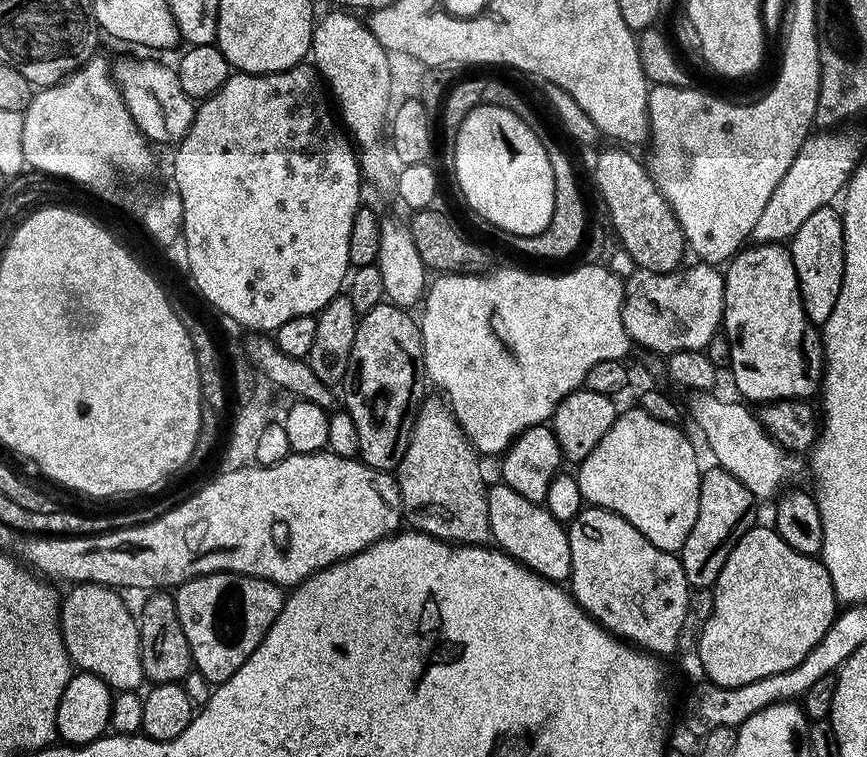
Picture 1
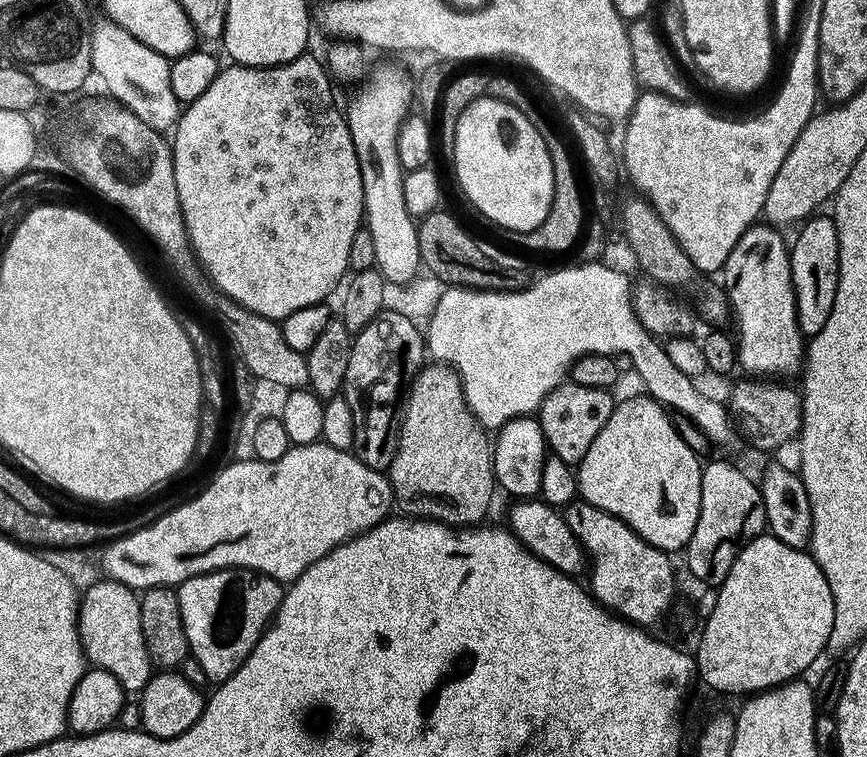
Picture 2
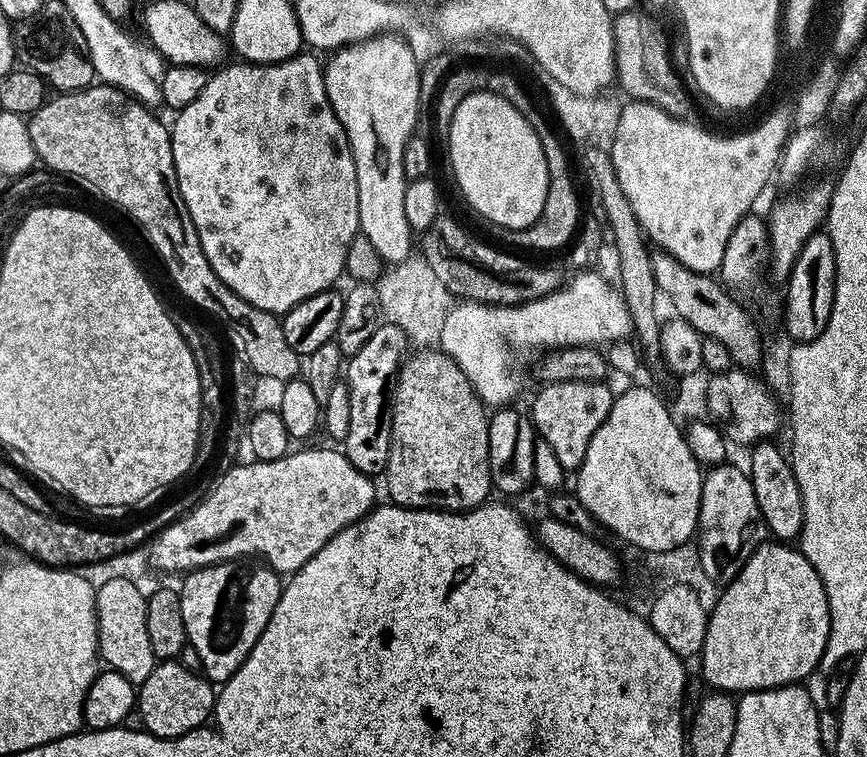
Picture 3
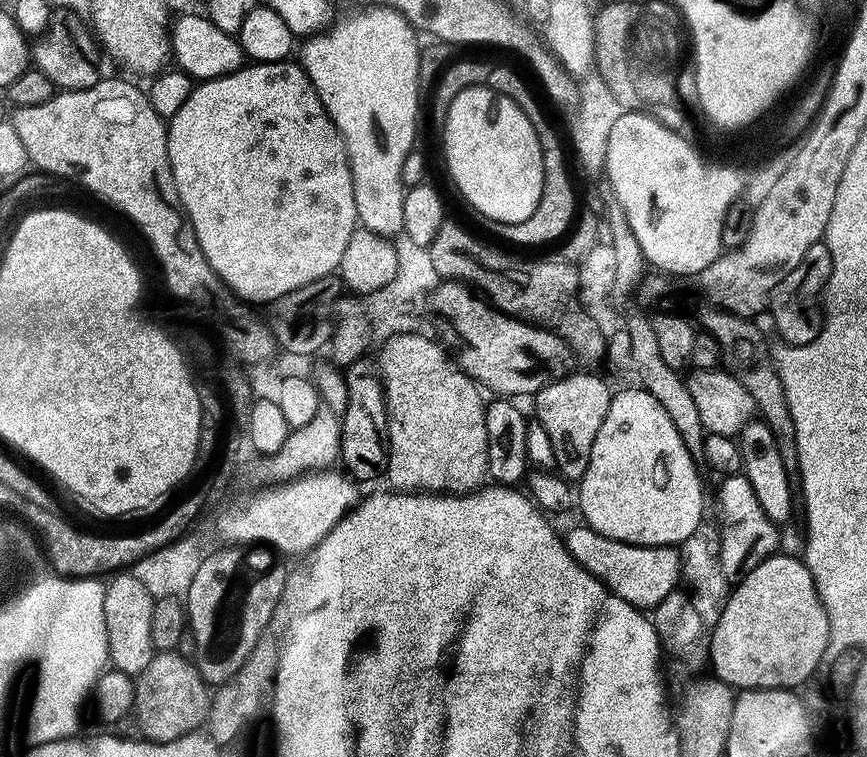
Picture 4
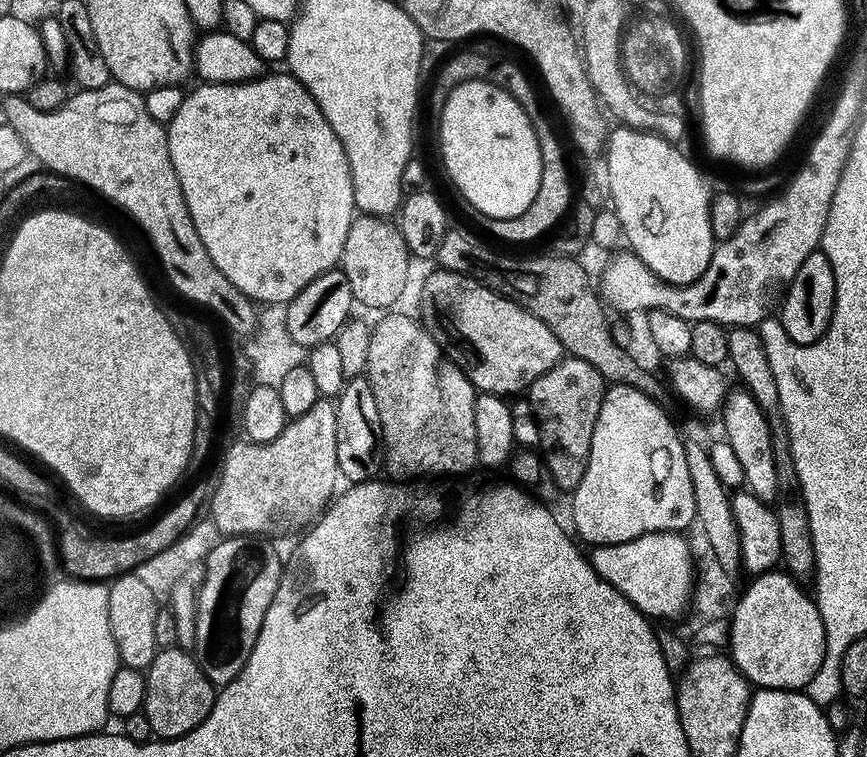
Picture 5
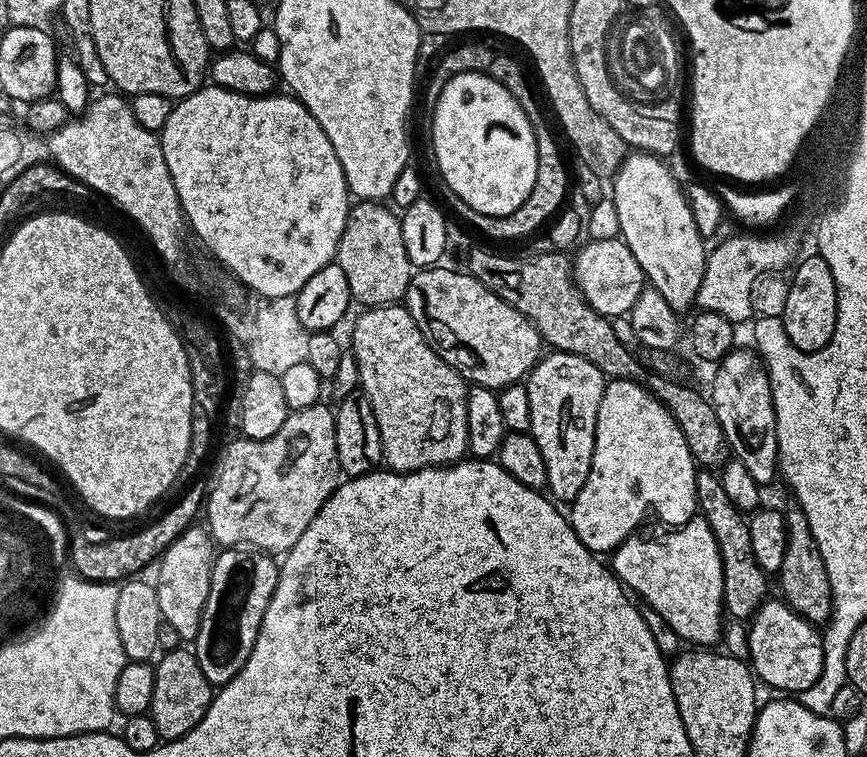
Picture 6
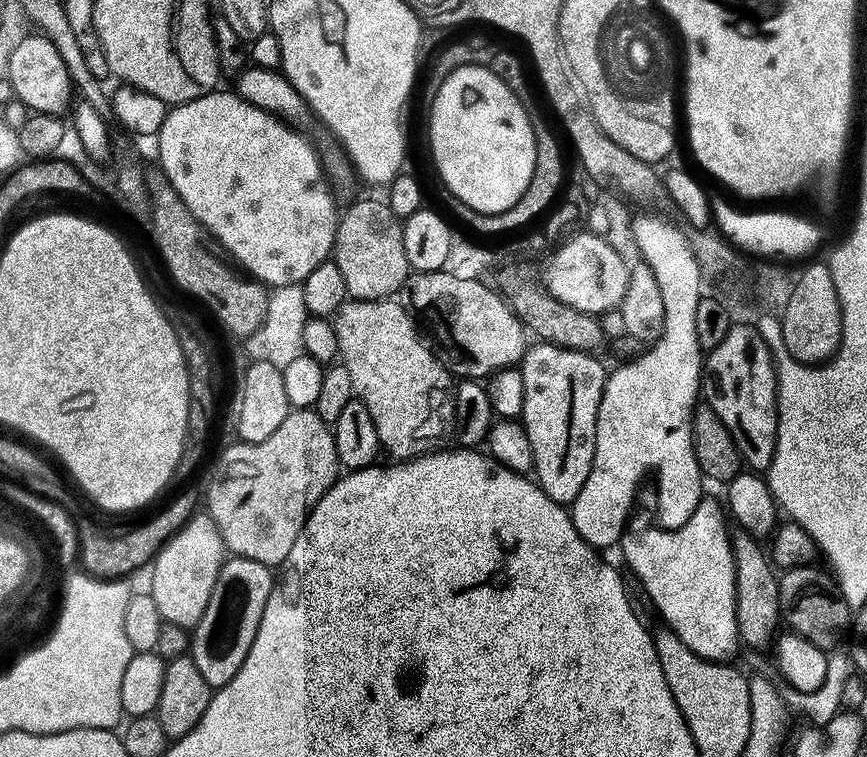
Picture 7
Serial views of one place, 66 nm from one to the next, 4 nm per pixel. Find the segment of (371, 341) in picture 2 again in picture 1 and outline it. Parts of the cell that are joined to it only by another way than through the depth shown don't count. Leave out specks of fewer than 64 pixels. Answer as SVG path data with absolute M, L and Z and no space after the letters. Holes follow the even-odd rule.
M381 302L374 306L373 309L363 313L363 315L359 317L357 332L354 334L353 349L350 350L349 366L342 381L342 389L344 388L344 396L342 392L342 404L354 422L354 430L358 430L359 459L363 460L366 466L370 466L374 470L382 470L383 472L392 472L402 462L402 458L406 454L408 440L412 437L412 421L418 411L418 405L426 396L426 393L423 392L424 384L426 385L424 339L420 333L420 325L417 317L415 315L412 317L412 315L413 313L411 311L400 308L391 302Z

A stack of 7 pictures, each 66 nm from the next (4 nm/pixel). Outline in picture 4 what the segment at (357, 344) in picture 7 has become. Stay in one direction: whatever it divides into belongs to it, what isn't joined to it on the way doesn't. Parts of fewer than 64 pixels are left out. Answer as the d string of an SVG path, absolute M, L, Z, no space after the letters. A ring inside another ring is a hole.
M398 332L395 335L387 337L383 341L384 349L380 352L378 359L378 375L384 386L384 406L388 415L388 462L386 465L386 477L393 489L398 492L422 492L425 494L463 494L474 492L485 483L488 476L488 447L486 446L486 416L484 410L486 407L485 397L482 395L482 389L472 377L464 373L463 367L455 364L427 334L417 332Z

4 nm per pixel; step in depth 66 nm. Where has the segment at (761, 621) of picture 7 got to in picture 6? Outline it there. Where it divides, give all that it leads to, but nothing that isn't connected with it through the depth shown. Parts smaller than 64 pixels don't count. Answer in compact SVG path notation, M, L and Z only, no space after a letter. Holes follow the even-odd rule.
M712 470L697 471L696 498L699 515L708 523L714 538L718 542L718 550L722 558L722 570L724 571L724 606L727 615L731 619L733 616L736 620L744 620L743 622L751 621L752 617L756 615L756 611L761 608L765 600L769 599L768 580L770 580L770 576L769 573L762 570L762 566L758 566L758 562L754 558L754 546L750 546L750 526L745 513L741 512L738 506L734 506L734 502L730 502L726 490L722 490L719 475Z

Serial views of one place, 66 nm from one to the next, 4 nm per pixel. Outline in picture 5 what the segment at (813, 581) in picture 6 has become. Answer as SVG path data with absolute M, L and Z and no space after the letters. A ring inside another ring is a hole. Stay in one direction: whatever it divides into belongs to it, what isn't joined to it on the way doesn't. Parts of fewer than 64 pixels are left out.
M733 328L728 333L728 360L733 364L745 391L752 397L767 419L771 434L771 452L774 454L775 478L777 479L774 511L779 520L779 537L782 538L782 562L789 575L803 578L815 571L813 536L810 534L809 514L805 508L801 483L798 482L797 470L794 468L793 456L790 454L789 432L786 430L785 418L778 402L778 386L770 371L765 348L759 333L751 328Z

